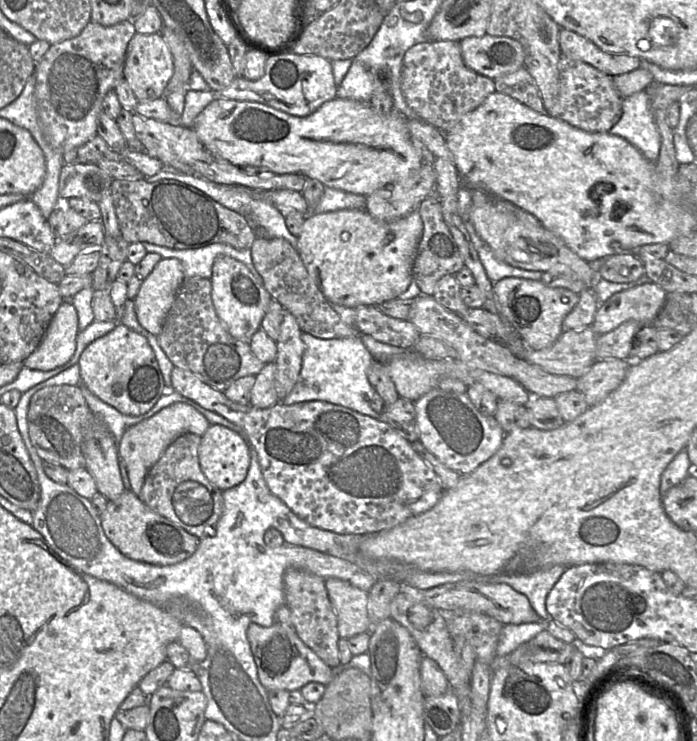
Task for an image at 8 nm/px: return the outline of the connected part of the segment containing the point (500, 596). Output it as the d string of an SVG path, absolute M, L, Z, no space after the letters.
M475 578L474 581L444 584L426 590L421 590L408 584L401 583L401 591L406 592L414 600L423 600L423 603L437 610L482 613L493 617L503 625L542 621L532 608L528 598L505 583L480 583L476 582Z

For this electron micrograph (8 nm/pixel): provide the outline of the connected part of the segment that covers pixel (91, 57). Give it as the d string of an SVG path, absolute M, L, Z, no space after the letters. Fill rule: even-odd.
M133 20L112 26L90 21L82 32L50 46L36 64L35 99L38 117L47 141L63 152L81 146L97 134L97 119L105 95L124 78L126 52L136 34Z

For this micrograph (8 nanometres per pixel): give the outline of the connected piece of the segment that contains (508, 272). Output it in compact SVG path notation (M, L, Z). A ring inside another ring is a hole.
M468 221L466 228L470 234L471 241L478 253L479 259L486 271L488 278L495 284L503 278L513 277L528 280L541 280L543 272L530 271L511 266L499 260L491 248L476 233L473 225Z

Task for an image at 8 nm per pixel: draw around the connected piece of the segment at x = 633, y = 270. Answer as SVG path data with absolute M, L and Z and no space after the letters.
M619 253L604 258L599 269L600 276L614 283L639 280L646 273L642 261L635 253Z

